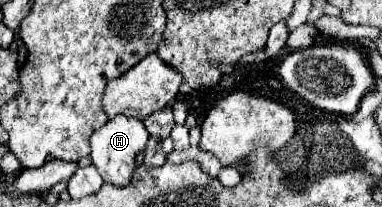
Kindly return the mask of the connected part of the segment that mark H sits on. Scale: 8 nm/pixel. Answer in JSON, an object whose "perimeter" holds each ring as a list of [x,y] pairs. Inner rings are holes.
{"perimeter":[[[116,116],[108,120],[102,128],[94,130],[90,136],[90,146],[92,146],[90,158],[96,170],[100,172],[102,180],[114,186],[128,186],[132,172],[136,168],[136,156],[144,150],[148,136],[150,134],[144,128],[144,124],[138,118],[128,118],[128,116]]]}

